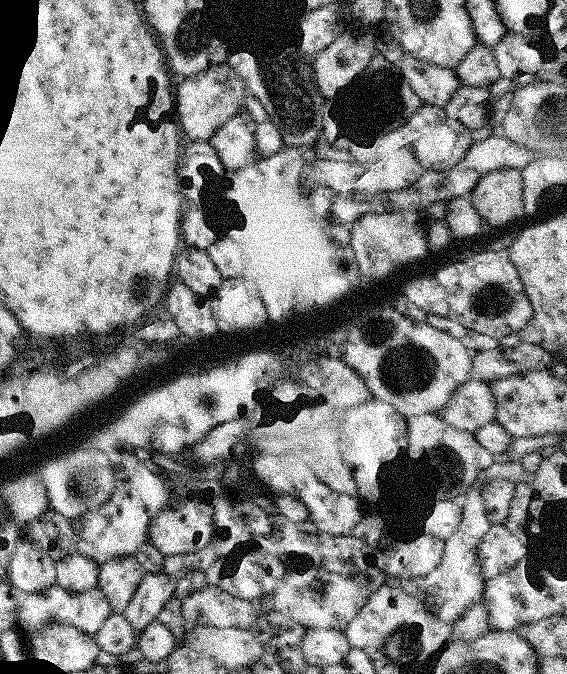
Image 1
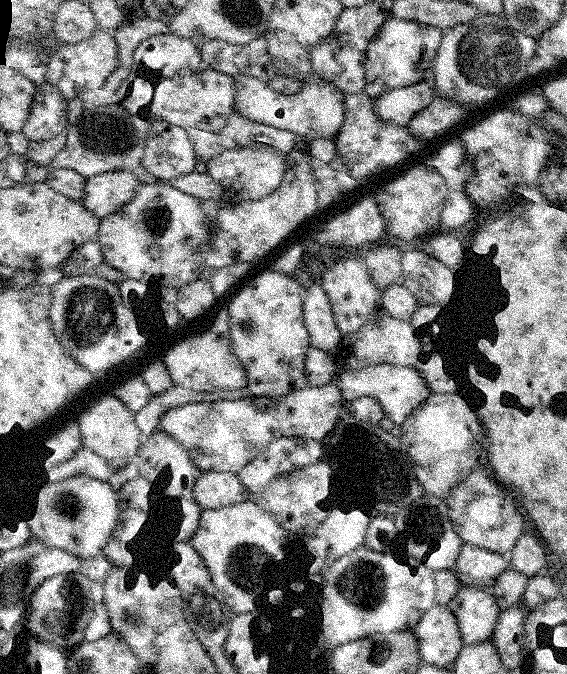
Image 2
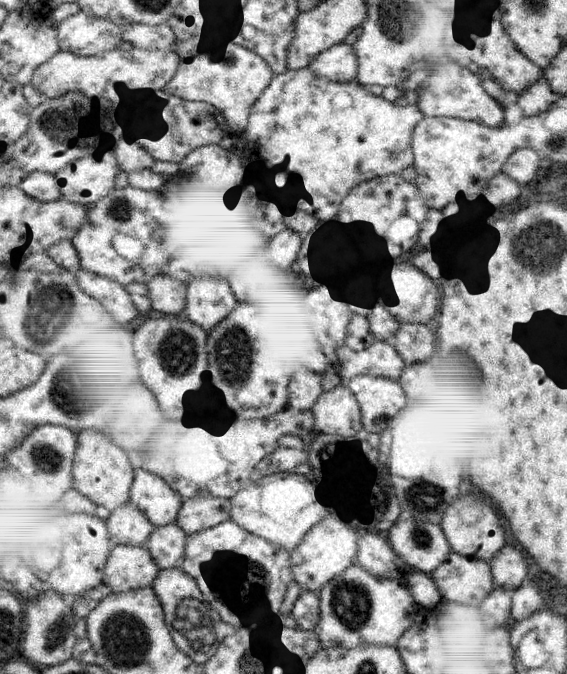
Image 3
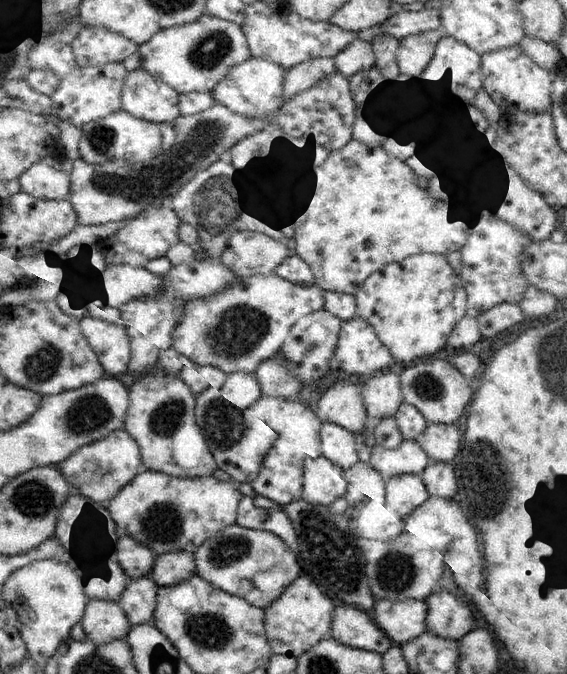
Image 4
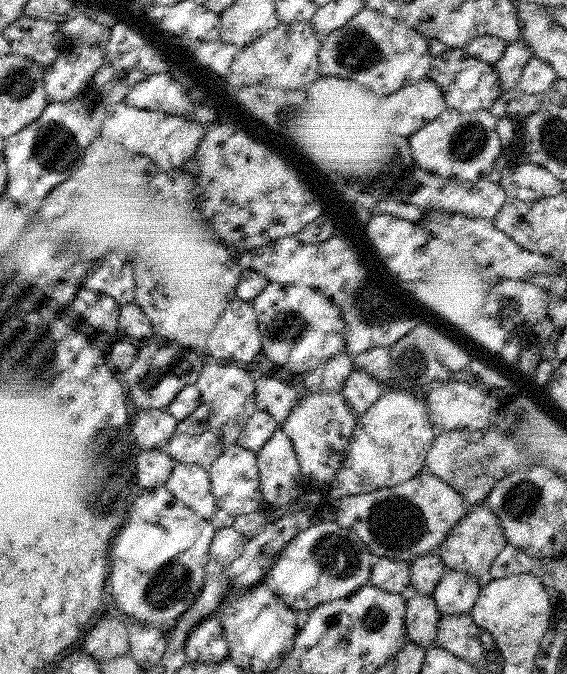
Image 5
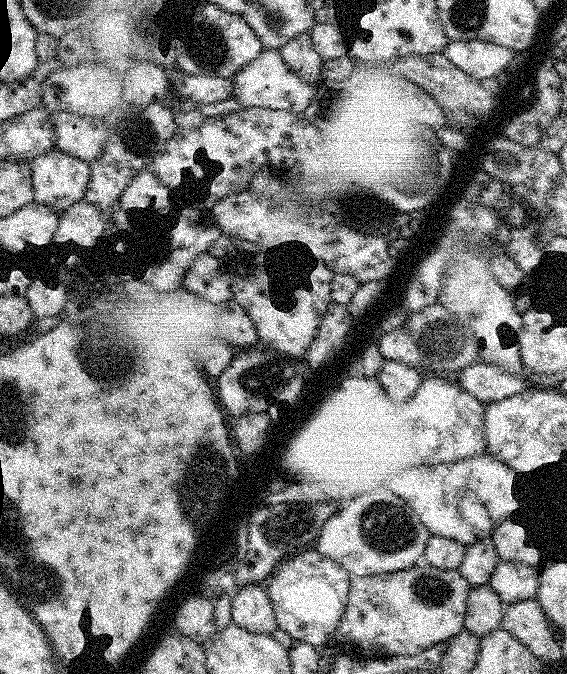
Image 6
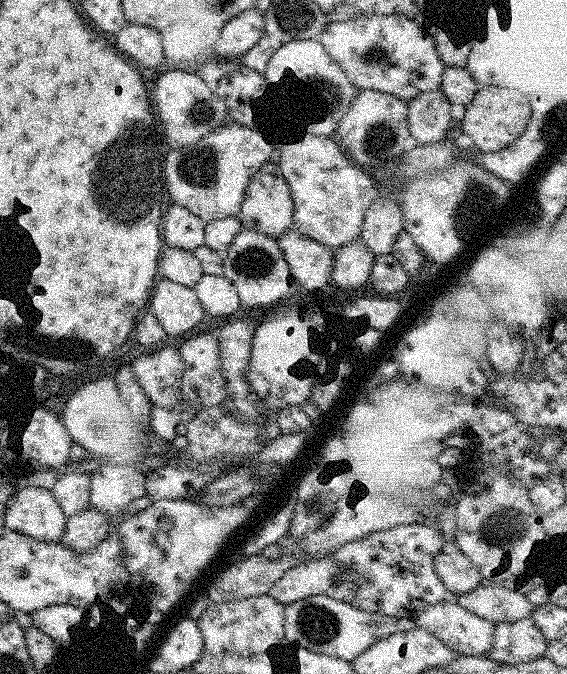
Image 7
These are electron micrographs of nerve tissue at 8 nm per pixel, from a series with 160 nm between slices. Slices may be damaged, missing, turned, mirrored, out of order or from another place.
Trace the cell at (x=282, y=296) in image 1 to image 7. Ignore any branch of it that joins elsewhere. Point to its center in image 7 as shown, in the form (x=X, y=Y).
(x=309, y=261)

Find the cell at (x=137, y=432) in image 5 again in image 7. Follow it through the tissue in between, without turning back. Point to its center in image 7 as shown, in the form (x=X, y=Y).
(x=181, y=266)

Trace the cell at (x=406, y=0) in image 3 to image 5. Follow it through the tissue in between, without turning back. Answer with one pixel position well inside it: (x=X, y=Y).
(x=171, y=144)

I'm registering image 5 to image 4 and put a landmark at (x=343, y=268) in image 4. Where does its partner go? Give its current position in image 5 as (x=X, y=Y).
(x=254, y=241)

